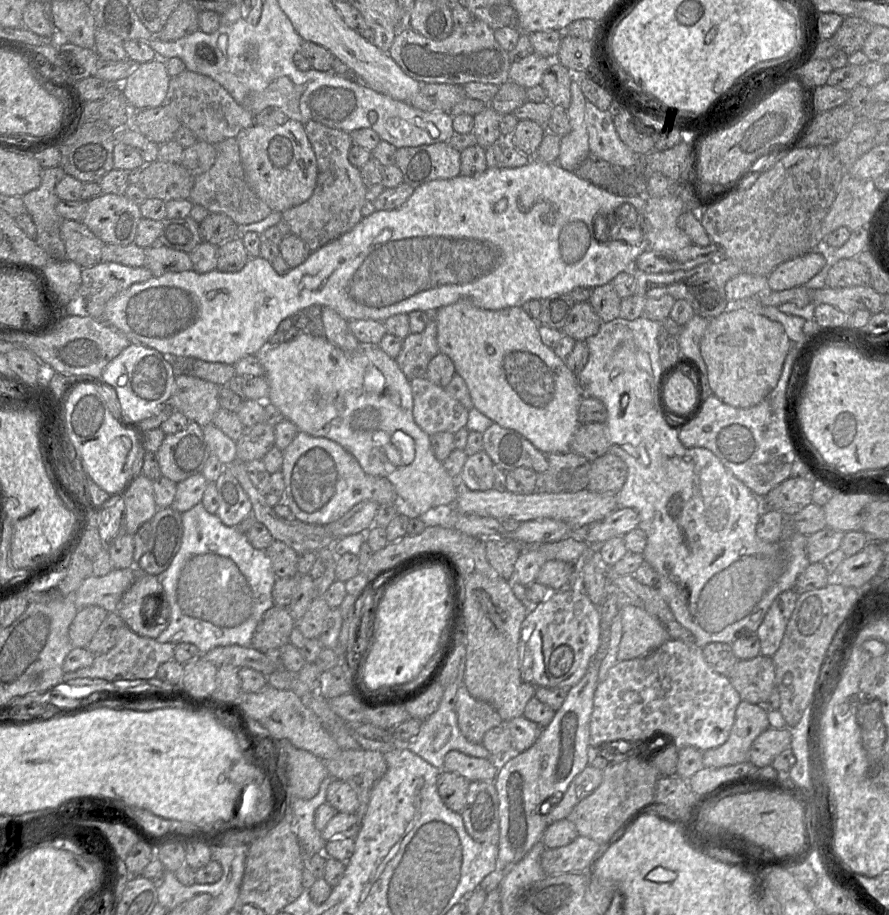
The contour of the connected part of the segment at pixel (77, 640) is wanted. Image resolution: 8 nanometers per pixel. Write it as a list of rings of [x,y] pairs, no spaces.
[[[95,605],[77,610],[69,626],[69,638],[73,648],[86,647],[88,645],[107,613],[106,610]]]

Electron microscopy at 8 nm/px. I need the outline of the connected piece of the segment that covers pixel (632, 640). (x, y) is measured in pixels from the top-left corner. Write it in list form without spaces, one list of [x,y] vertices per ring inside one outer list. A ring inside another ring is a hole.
[[[624,604],[619,614],[623,634],[617,653],[618,661],[645,657],[671,639],[663,624],[640,607]]]

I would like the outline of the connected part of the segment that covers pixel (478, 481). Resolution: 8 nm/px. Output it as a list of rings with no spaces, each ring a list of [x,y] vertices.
[[[481,450],[468,456],[458,477],[458,483],[470,490],[486,491],[494,486],[493,461]]]

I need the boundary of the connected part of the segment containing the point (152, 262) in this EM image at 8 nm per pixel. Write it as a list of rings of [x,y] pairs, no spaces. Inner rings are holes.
[[[155,244],[149,248],[145,248],[144,266],[152,272],[153,276],[192,271],[193,264],[189,254],[161,244]]]

